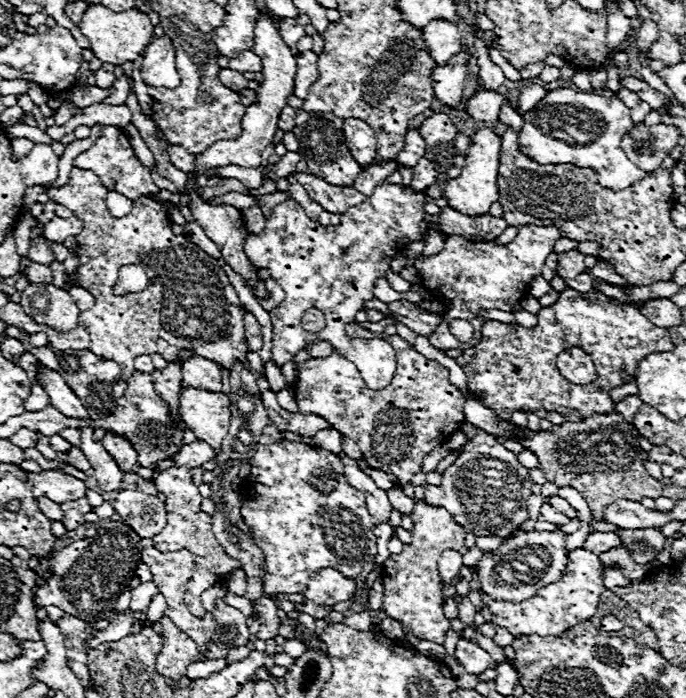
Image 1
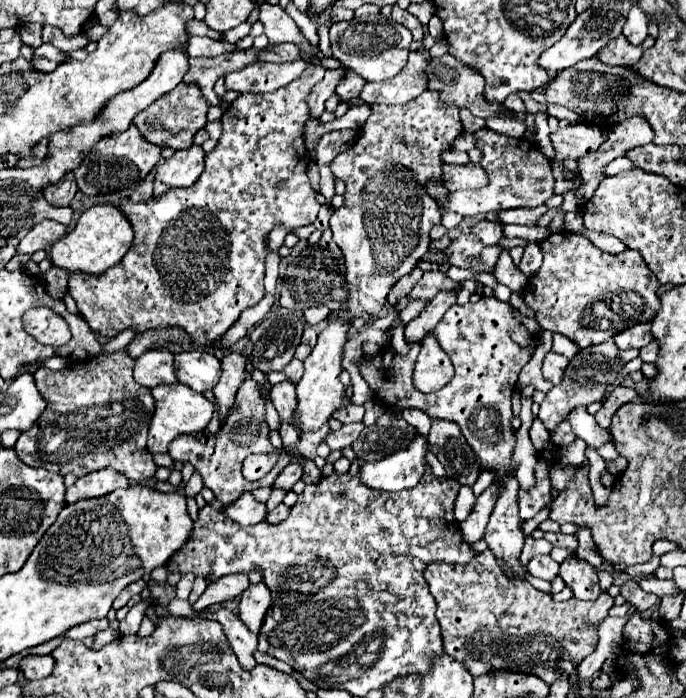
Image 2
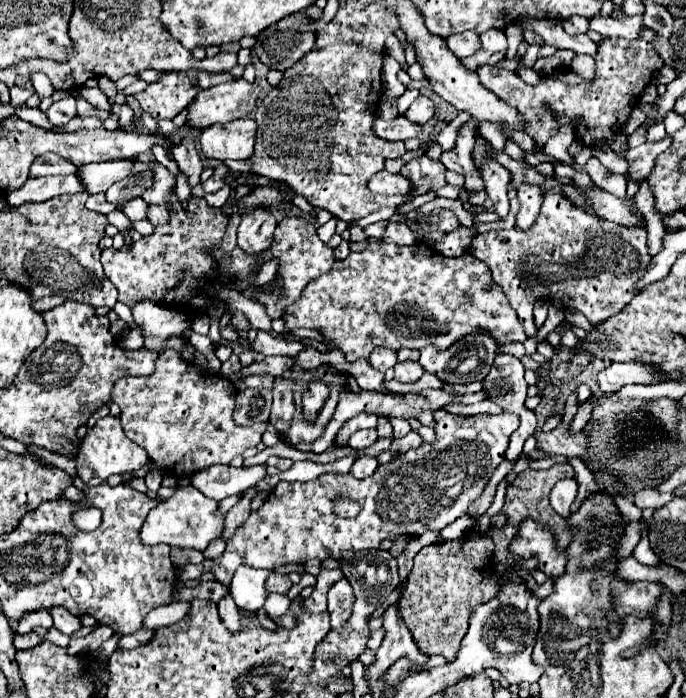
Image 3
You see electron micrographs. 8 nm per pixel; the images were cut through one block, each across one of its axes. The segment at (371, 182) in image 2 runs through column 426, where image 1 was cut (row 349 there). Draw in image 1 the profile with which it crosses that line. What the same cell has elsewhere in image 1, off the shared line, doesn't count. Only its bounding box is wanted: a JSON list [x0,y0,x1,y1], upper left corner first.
[48,168,250,380]

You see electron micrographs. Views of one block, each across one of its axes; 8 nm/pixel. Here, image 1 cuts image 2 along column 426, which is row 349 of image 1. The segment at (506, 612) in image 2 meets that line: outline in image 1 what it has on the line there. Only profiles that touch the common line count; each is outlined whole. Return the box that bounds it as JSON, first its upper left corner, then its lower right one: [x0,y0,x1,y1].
[558,348,598,384]

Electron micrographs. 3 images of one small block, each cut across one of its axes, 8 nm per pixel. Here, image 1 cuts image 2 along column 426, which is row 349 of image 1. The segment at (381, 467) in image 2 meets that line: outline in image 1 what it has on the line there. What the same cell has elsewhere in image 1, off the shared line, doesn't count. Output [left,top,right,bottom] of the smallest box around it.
[414,224,562,350]

